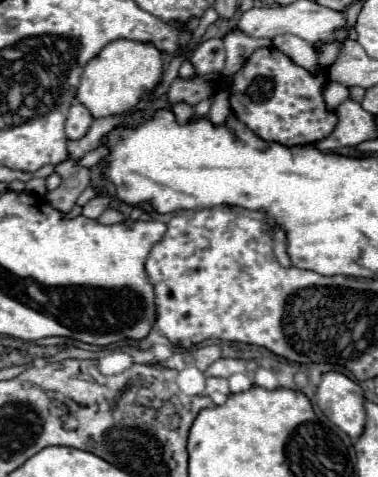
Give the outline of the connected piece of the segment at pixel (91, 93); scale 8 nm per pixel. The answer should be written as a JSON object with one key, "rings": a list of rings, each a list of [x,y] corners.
{"rings":[[[130,39],[110,41],[94,59],[84,67],[76,99],[92,113],[92,117],[106,117],[114,113],[130,111],[142,97],[142,93],[154,89],[162,79],[162,53],[150,43],[138,43]]]}

